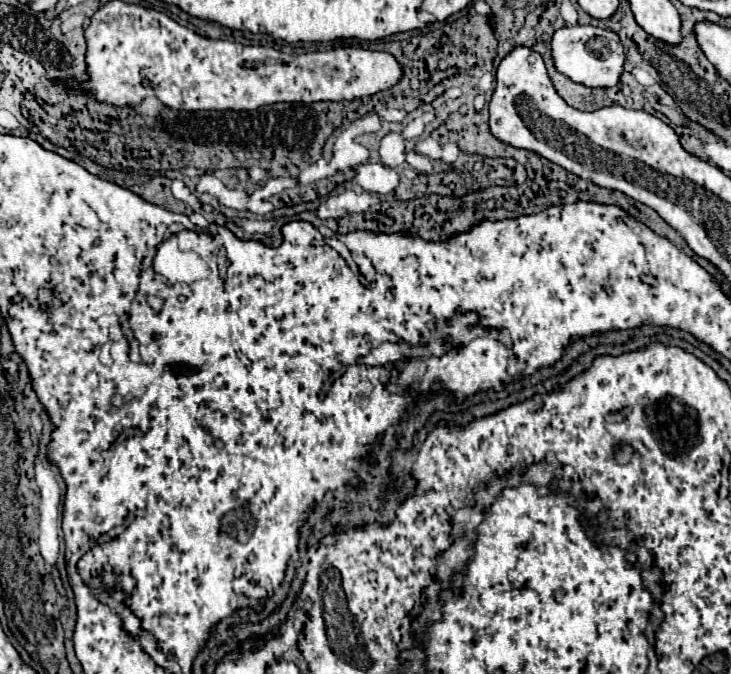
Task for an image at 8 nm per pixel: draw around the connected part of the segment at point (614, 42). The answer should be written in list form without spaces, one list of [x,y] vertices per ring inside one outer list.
[[[564,26],[552,36],[552,58],[556,70],[568,76],[572,82],[590,88],[606,88],[618,84],[626,54],[618,34],[612,30],[596,26]]]

